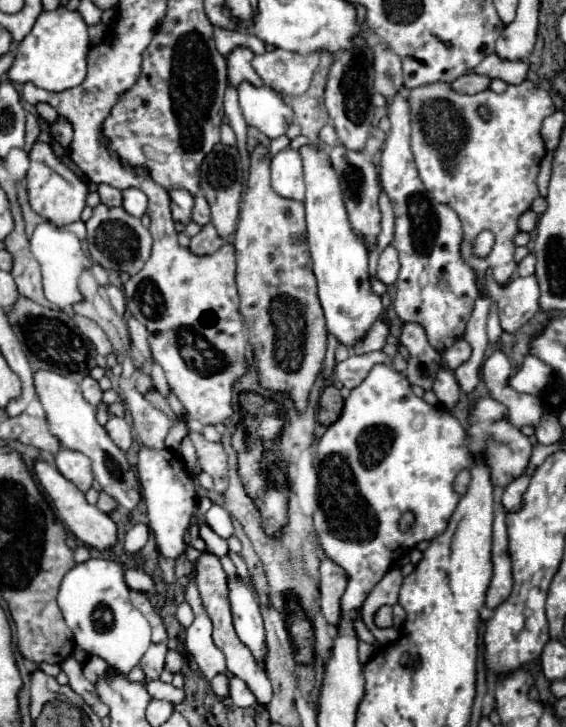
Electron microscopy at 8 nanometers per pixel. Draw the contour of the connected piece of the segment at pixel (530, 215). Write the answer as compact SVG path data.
M525 211L525 213L519 217L517 225L519 225L519 231L531 231L531 229L535 229L535 225L537 225L537 215L535 215L533 211Z

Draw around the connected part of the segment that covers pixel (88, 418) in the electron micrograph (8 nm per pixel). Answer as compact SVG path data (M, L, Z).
M37 371L35 373L35 389L37 389L37 395L39 395L45 411L47 411L49 429L61 441L61 447L87 455L91 459L91 469L93 469L95 481L101 485L101 489L117 501L119 509L133 511L141 501L137 473L129 465L125 453L111 441L107 431L97 423L95 407L83 399L79 385L63 375Z

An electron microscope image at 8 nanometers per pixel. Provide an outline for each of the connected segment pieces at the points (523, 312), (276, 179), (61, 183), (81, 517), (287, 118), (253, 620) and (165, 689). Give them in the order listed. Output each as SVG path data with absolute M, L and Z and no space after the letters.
M486 272L485 285L488 295L499 307L499 319L503 331L517 331L539 311L539 281L535 275L517 277L507 283L505 289L497 284L492 273Z
M283 149L271 161L271 185L273 189L287 199L303 201L305 183L303 183L303 165L295 149Z
M37 141L29 153L31 167L27 173L27 191L29 191L29 203L35 213L49 219L57 227L63 227L67 223L73 223L81 217L81 211L85 207L85 197L89 193L87 185L65 165L61 159L53 153L53 149L47 143Z
M37 459L37 461L33 463L33 473L35 473L37 481L41 483L41 487L45 489L45 493L51 497L51 501L53 501L53 505L55 505L55 509L57 509L57 515L59 515L59 519L61 519L61 523L67 525L69 531L71 531L77 539L81 539L85 545L95 547L95 549L99 549L99 551L109 549L111 545L115 545L115 541L117 541L117 527L115 527L115 523L109 519L109 515L101 513L95 505L89 505L89 503L85 501L85 495L83 495L79 489L75 489L75 485L71 485L71 481L67 481L53 465L49 465L47 461Z
M249 81L239 83L239 105L247 125L257 127L269 139L287 133L293 121L293 109L283 103L281 95L271 87L255 87Z
M239 575L227 581L229 587L229 603L233 613L233 625L239 639L251 649L259 665L263 665L263 649L265 649L265 631L259 601L253 595L251 587Z
M145 681L145 685L147 685L147 691L149 691L155 699L163 699L163 701L169 701L169 703L173 703L173 705L177 705L177 703L181 703L181 701L185 699L185 691L173 687L171 683Z

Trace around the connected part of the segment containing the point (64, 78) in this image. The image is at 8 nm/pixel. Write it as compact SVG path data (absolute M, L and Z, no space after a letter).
M61 5L59 9L55 9L55 11L51 11L51 13L49 13L49 11L43 11L43 13L39 15L39 19L37 19L35 27L31 29L31 33L17 45L15 63L13 63L13 67L7 71L7 77L9 77L11 83L27 83L27 81L31 81L33 85L37 85L37 87L41 87L41 89L47 89L47 91L67 91L67 89L73 89L73 87L77 87L77 85L81 85L81 83L85 81L85 75L87 75L87 53L89 53L89 37L87 37L87 25L85 25L83 17L79 15L79 11L67 11L67 9Z

